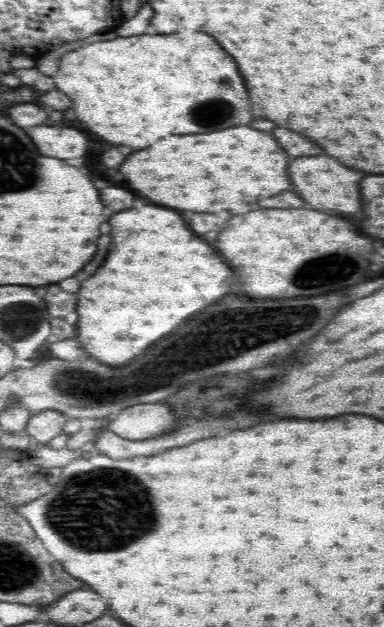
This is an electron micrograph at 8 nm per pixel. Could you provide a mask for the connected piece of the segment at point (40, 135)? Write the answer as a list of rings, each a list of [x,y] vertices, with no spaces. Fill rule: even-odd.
[[[45,124],[31,128],[29,138],[35,142],[35,146],[43,156],[53,156],[59,160],[83,156],[89,144],[79,130],[45,126]]]

